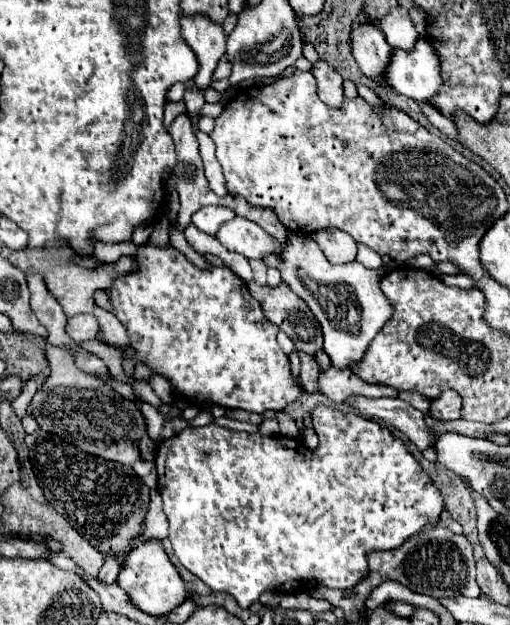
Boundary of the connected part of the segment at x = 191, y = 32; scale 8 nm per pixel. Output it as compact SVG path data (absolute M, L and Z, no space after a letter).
M181 16L181 36L187 42L187 46L195 52L199 62L199 72L193 78L193 86L205 90L211 84L219 58L225 54L223 28L211 24L209 20L203 20L201 16Z

